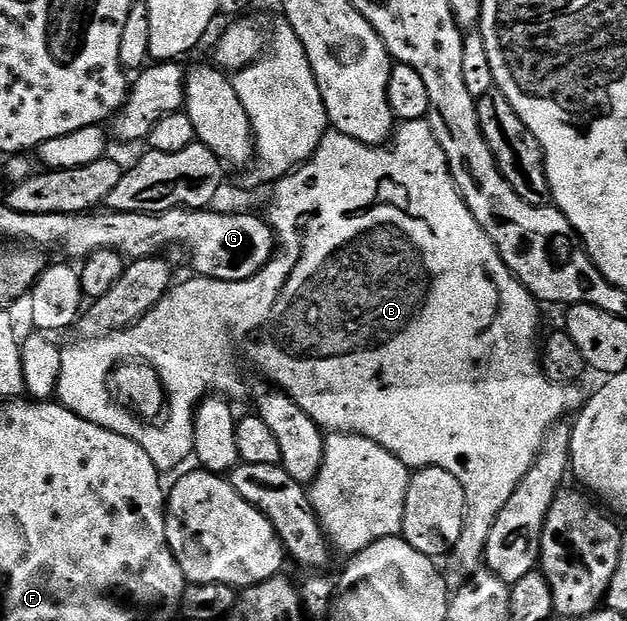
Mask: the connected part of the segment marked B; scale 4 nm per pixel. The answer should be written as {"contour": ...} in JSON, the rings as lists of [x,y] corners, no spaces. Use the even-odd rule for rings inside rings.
{"contour":[[[280,23],[275,29],[275,34],[270,34],[269,48],[264,52],[263,56],[258,57],[251,65],[238,70],[234,74],[233,80],[235,82],[235,90],[237,91],[237,99],[241,99],[241,107],[245,107],[245,111],[251,120],[251,132],[255,139],[255,152],[254,156],[259,157],[259,173],[263,177],[279,177],[282,173],[290,171],[294,165],[299,165],[311,152],[313,155],[301,167],[297,168],[293,173],[285,176],[275,187],[275,193],[271,201],[269,215],[267,214],[268,222],[275,230],[278,245],[276,246],[276,253],[271,261],[265,266],[263,270],[257,275],[253,275],[244,281],[218,281],[217,279],[209,279],[208,277],[200,277],[198,275],[192,276],[192,281],[183,281],[180,283],[172,284],[171,288],[167,290],[167,294],[157,303],[157,307],[153,307],[140,319],[136,324],[128,326],[127,329],[119,329],[115,333],[105,333],[96,335],[86,339],[76,340],[76,345],[66,346],[61,355],[61,375],[59,376],[59,386],[55,388],[55,397],[58,404],[64,405],[69,411],[73,411],[77,415],[81,415],[81,419],[85,419],[89,423],[97,423],[97,427],[105,427],[109,431],[113,431],[117,435],[125,435],[125,439],[133,439],[133,443],[137,443],[145,451],[145,455],[149,455],[149,459],[153,459],[153,463],[159,468],[160,474],[167,475],[171,473],[179,464],[182,463],[186,457],[190,458],[195,452],[193,447],[193,427],[195,426],[195,410],[199,407],[199,402],[204,397],[215,395],[226,395],[228,398],[235,399],[235,396],[243,389],[243,377],[239,374],[239,361],[235,358],[235,345],[239,345],[243,340],[251,341],[247,345],[247,353],[253,360],[259,364],[259,369],[272,381],[272,386],[278,387],[282,392],[287,393],[292,399],[293,403],[297,403],[297,407],[301,407],[301,411],[305,411],[305,415],[309,415],[315,422],[318,423],[320,429],[330,431],[333,433],[352,433],[353,435],[361,435],[373,439],[373,443],[377,443],[381,447],[385,447],[385,451],[389,451],[393,455],[397,455],[397,459],[401,459],[401,463],[405,463],[408,469],[414,471],[417,469],[427,469],[432,465],[433,467],[441,467],[445,471],[449,471],[449,475],[453,475],[457,479],[457,483],[461,483],[461,487],[465,491],[465,499],[467,500],[467,525],[463,528],[461,539],[457,539],[453,550],[453,558],[455,557],[455,573],[459,579],[466,579],[471,574],[478,571],[485,561],[485,547],[489,543],[489,531],[493,531],[493,523],[497,519],[497,515],[501,515],[501,511],[505,507],[505,503],[509,503],[509,499],[513,496],[513,491],[517,491],[517,483],[521,483],[521,479],[525,479],[525,475],[529,471],[529,467],[533,467],[533,463],[539,457],[539,452],[543,449],[543,440],[547,432],[554,427],[557,422],[564,420],[570,413],[575,415],[584,406],[585,393],[579,390],[578,384],[574,385],[558,385],[553,383],[546,375],[543,374],[540,362],[537,360],[537,341],[535,345],[535,328],[539,325],[539,309],[534,297],[528,289],[524,289],[523,284],[511,274],[509,267],[501,259],[501,255],[497,251],[497,247],[493,243],[493,239],[489,239],[489,235],[485,235],[485,231],[481,227],[481,223],[475,222],[473,219],[473,211],[469,211],[469,207],[465,203],[465,199],[459,194],[459,189],[455,186],[454,179],[451,178],[451,169],[447,165],[447,156],[445,151],[441,151],[441,147],[437,143],[437,135],[431,133],[430,120],[424,119],[419,121],[405,121],[398,126],[397,132],[394,134],[393,143],[387,143],[383,146],[375,146],[363,144],[359,140],[353,139],[344,133],[335,130],[329,130],[329,122],[327,120],[327,112],[325,111],[325,103],[321,99],[321,91],[317,87],[317,79],[313,75],[313,67],[309,63],[309,59],[305,55],[305,47],[301,43],[301,39],[297,39],[297,35],[293,31],[293,27],[286,23]],[[132,359],[142,359],[151,365],[152,368],[159,373],[160,379],[163,381],[163,387],[166,390],[166,400],[169,404],[165,409],[165,418],[167,422],[164,425],[157,425],[159,423],[152,423],[150,420],[144,420],[142,417],[132,412],[127,405],[120,403],[113,396],[112,390],[109,388],[109,382],[112,380],[113,374],[117,366],[122,362],[128,362]]]}

